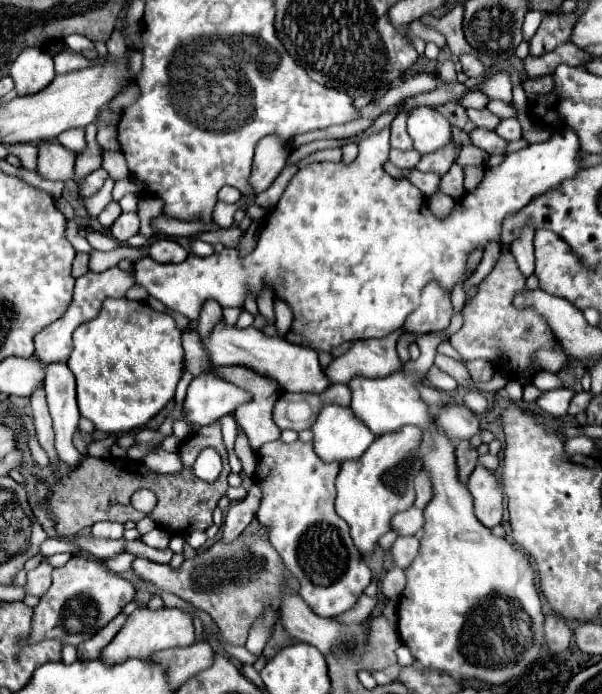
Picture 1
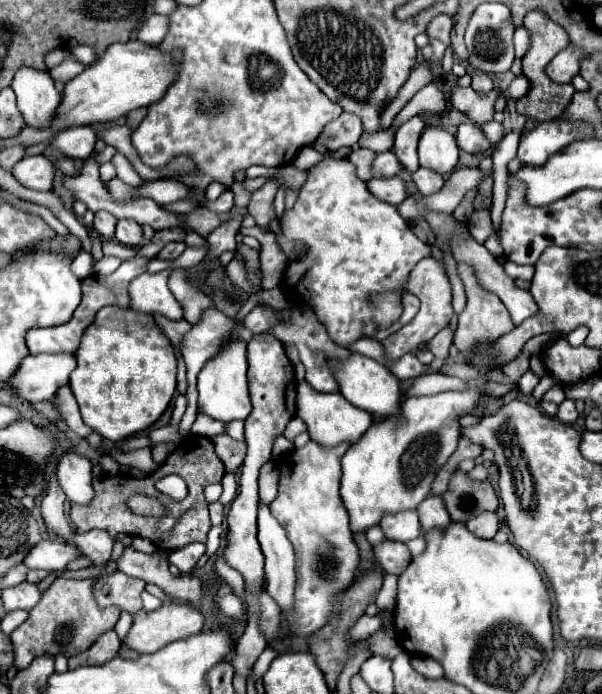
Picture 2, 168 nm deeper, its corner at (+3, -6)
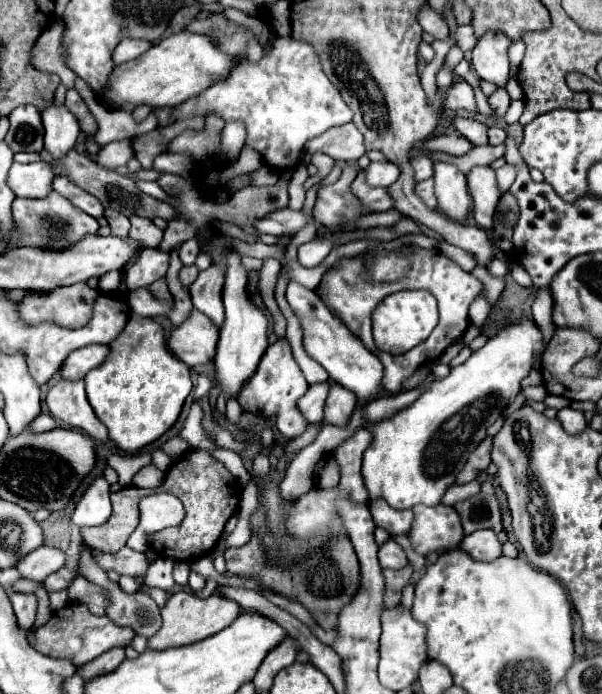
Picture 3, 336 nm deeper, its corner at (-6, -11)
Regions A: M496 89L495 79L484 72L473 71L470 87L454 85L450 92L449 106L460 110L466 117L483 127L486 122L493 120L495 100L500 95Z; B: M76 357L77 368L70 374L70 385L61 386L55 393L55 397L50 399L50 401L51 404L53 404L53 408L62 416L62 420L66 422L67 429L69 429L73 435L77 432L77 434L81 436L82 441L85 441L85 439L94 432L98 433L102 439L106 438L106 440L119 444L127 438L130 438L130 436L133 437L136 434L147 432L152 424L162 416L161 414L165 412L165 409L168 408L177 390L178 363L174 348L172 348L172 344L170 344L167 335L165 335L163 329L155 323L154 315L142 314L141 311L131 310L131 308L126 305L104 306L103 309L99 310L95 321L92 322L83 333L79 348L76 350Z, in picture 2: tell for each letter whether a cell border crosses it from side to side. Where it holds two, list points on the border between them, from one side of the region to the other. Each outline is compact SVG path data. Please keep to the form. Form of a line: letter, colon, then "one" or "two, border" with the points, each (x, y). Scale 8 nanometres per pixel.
A: two, border (470, 87), (481, 94), (486, 94), (495, 89)
B: two, border (70, 385), (69, 387), (78, 405), (80, 416), (93, 431)

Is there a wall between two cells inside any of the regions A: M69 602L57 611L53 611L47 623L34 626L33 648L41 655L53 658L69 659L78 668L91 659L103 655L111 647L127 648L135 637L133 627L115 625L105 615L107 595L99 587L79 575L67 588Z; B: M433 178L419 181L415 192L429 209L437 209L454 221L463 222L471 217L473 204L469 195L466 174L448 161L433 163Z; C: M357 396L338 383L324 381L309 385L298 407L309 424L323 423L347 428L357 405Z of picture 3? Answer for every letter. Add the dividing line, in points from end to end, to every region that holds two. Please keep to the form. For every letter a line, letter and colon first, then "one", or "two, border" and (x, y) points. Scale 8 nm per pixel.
A: two, border (69, 602), (82, 602), (94, 613), (98, 615), (104, 614)
B: two, border (433, 178), (434, 193), (437, 207)
C: two, border (330, 382), (322, 407), (322, 422)

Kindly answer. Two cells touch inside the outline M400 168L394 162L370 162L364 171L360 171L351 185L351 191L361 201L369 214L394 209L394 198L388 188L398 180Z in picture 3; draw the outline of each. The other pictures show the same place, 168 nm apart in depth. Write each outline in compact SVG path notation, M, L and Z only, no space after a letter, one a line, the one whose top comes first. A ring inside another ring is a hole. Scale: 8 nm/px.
M387 160L370 162L363 172L368 184L374 187L389 188L400 176L400 168Z
M362 170L352 182L351 191L369 214L394 209L394 198L390 196L388 188L369 185Z

